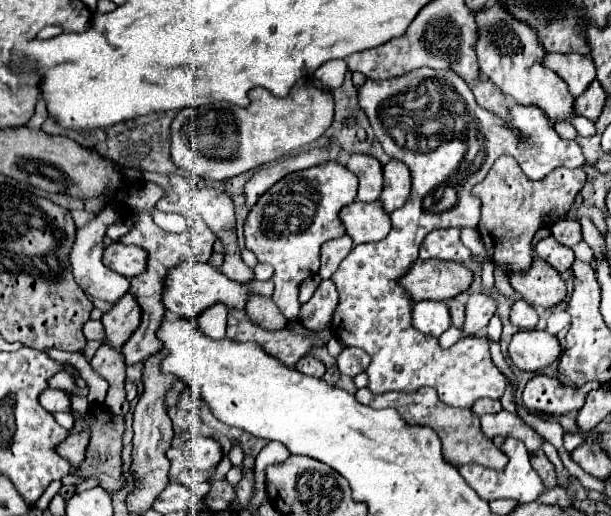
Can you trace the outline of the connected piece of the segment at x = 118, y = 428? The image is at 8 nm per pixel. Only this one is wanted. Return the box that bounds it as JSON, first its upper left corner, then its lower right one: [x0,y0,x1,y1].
[70,404,124,492]

